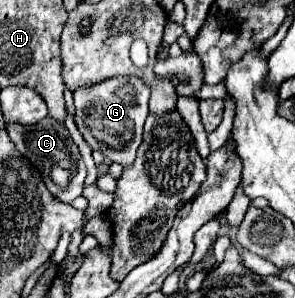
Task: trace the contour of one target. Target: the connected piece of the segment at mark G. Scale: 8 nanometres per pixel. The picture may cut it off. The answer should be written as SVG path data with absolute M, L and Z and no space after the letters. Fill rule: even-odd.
M136 75L110 77L90 87L78 87L74 91L76 127L92 149L104 153L104 157L128 167L134 163L136 149L142 141L142 127L148 115L150 87Z

